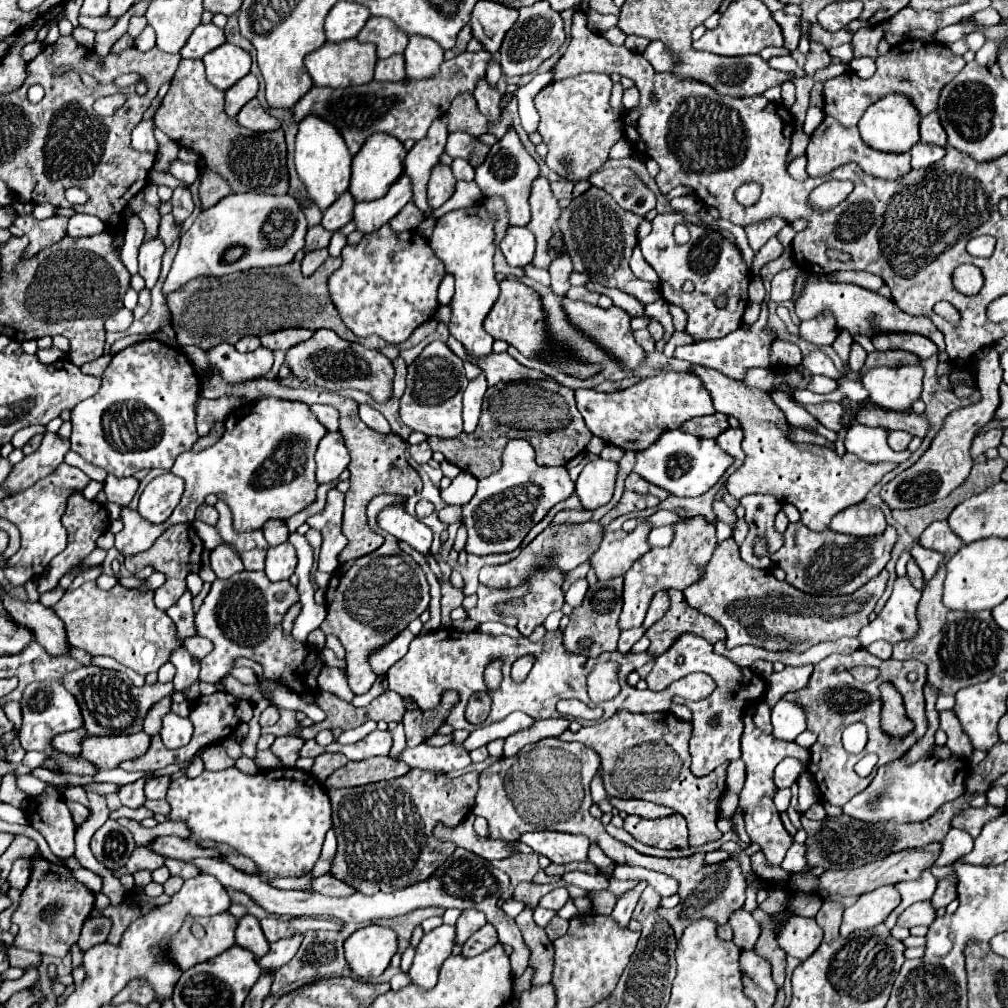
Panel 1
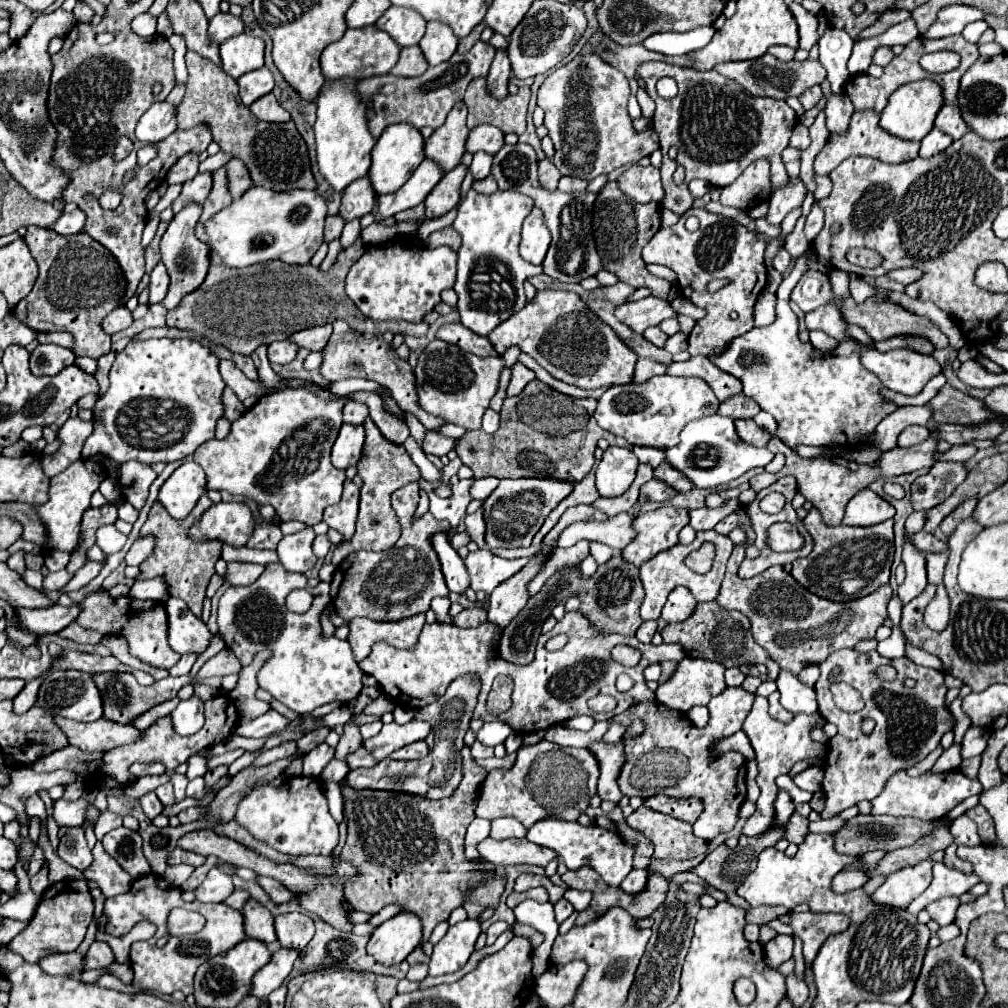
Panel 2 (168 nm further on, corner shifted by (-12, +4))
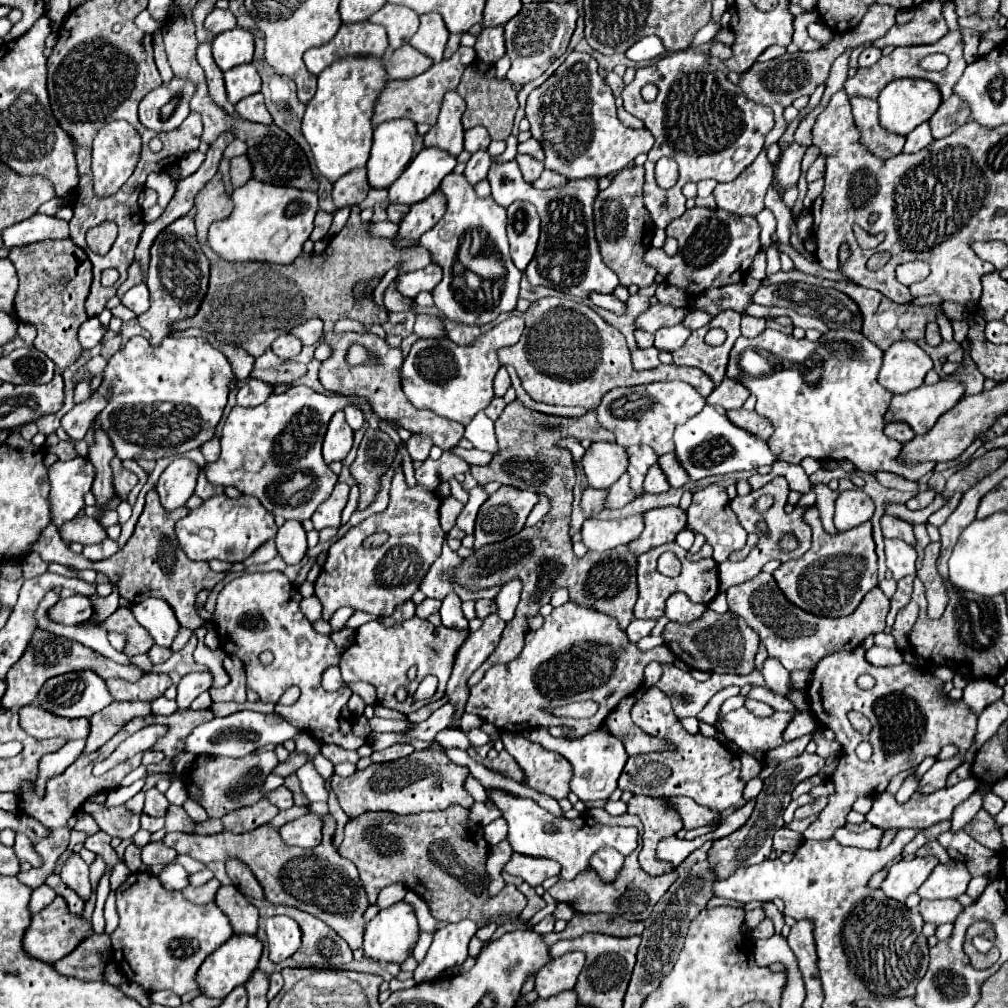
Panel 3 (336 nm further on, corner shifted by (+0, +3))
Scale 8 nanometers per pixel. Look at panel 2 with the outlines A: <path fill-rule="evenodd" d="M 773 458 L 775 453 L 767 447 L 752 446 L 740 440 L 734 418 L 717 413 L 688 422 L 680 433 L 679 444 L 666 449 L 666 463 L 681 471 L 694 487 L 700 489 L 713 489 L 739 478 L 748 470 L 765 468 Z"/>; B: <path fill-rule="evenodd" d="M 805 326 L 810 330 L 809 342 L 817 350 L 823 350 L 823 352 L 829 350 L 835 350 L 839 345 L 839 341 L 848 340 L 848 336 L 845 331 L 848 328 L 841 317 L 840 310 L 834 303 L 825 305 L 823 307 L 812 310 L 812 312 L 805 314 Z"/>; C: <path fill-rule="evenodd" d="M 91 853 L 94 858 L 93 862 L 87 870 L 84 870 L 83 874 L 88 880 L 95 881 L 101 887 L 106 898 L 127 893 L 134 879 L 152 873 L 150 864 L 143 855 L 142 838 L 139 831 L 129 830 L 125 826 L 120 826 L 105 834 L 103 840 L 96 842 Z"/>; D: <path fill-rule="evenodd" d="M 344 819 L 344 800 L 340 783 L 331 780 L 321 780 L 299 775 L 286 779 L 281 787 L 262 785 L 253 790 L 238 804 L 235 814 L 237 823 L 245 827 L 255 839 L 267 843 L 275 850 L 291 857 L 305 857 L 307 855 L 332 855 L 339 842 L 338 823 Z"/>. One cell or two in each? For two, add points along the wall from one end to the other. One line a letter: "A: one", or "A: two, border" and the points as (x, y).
A: one
B: two, border (810, 330), (820, 329), (838, 341)
C: two, border (101, 841), (102, 847), (134, 878)
D: two, border (323, 780), (321, 788), (329, 813), (338, 822)

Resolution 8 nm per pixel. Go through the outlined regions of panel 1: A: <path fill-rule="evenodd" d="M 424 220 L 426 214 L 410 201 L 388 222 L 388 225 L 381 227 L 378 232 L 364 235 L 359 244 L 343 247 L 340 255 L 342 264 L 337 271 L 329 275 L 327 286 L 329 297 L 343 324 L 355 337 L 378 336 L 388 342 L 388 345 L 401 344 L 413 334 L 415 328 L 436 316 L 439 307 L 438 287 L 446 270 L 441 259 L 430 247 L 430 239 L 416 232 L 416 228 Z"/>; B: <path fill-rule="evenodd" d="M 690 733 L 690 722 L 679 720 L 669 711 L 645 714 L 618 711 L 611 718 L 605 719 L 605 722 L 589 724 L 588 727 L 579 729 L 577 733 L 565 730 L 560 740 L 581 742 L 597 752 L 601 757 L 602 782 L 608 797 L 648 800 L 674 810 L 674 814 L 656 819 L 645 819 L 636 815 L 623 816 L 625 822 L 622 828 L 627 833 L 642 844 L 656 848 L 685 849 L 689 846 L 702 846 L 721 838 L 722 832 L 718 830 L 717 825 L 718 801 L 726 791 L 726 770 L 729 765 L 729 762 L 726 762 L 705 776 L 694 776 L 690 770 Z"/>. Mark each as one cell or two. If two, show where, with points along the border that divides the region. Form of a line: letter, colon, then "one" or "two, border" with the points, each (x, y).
A: two, border (388, 226), (397, 232), (415, 231)
B: two, border (674, 812), (680, 813), (685, 820), (687, 842), (690, 845)

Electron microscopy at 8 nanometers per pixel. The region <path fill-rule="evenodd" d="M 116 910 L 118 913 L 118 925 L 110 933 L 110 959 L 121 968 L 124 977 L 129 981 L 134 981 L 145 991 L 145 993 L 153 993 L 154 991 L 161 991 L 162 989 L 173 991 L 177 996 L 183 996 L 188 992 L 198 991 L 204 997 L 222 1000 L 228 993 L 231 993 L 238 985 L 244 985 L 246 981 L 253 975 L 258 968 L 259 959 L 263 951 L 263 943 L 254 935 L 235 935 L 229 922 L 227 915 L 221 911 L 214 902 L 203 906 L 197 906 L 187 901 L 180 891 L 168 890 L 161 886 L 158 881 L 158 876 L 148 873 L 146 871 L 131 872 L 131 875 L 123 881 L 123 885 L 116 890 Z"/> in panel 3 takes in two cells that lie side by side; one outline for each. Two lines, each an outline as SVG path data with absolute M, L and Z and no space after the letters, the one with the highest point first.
M146 871L131 872L116 890L118 925L110 933L110 959L121 968L124 977L134 981L145 991L153 993L162 989L173 991L177 996L196 991L195 976L205 960L233 936L229 918L214 902L197 906L187 901L180 891L161 886L158 876Z
M235 935L203 960L195 976L196 991L204 997L222 1000L238 985L244 985L258 968L263 943L254 935Z

